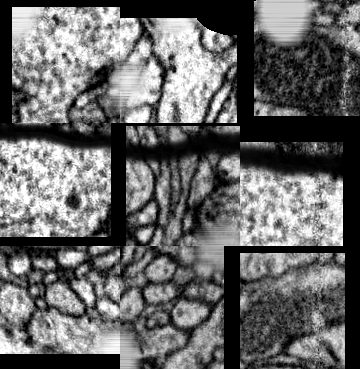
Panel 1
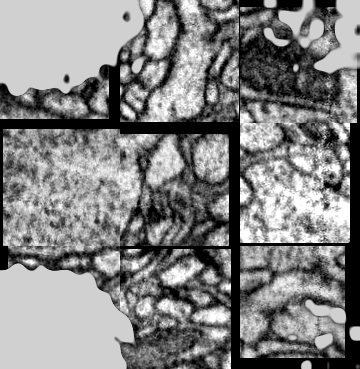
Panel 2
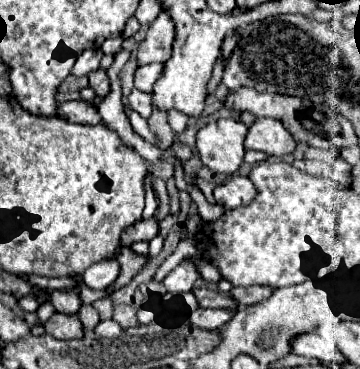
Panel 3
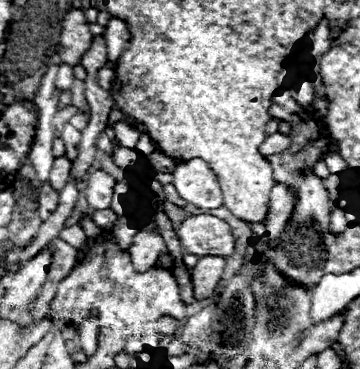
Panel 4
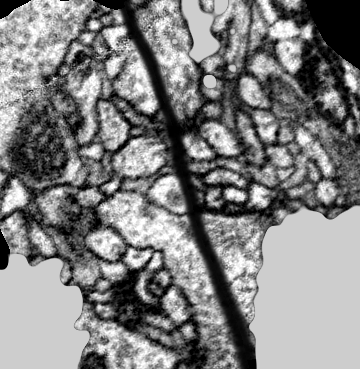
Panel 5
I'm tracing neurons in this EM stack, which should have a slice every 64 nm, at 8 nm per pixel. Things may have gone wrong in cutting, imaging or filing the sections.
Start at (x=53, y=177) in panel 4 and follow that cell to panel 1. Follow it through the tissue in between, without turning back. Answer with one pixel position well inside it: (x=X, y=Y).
(x=156, y=294)

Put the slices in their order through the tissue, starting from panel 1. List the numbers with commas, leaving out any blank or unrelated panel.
1, 3, 2, 5, 4

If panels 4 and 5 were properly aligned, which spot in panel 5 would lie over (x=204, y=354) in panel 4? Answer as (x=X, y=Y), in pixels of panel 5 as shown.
(x=66, y=66)

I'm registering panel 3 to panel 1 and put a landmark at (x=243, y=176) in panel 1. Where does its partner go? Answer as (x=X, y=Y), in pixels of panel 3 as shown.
(x=258, y=187)

